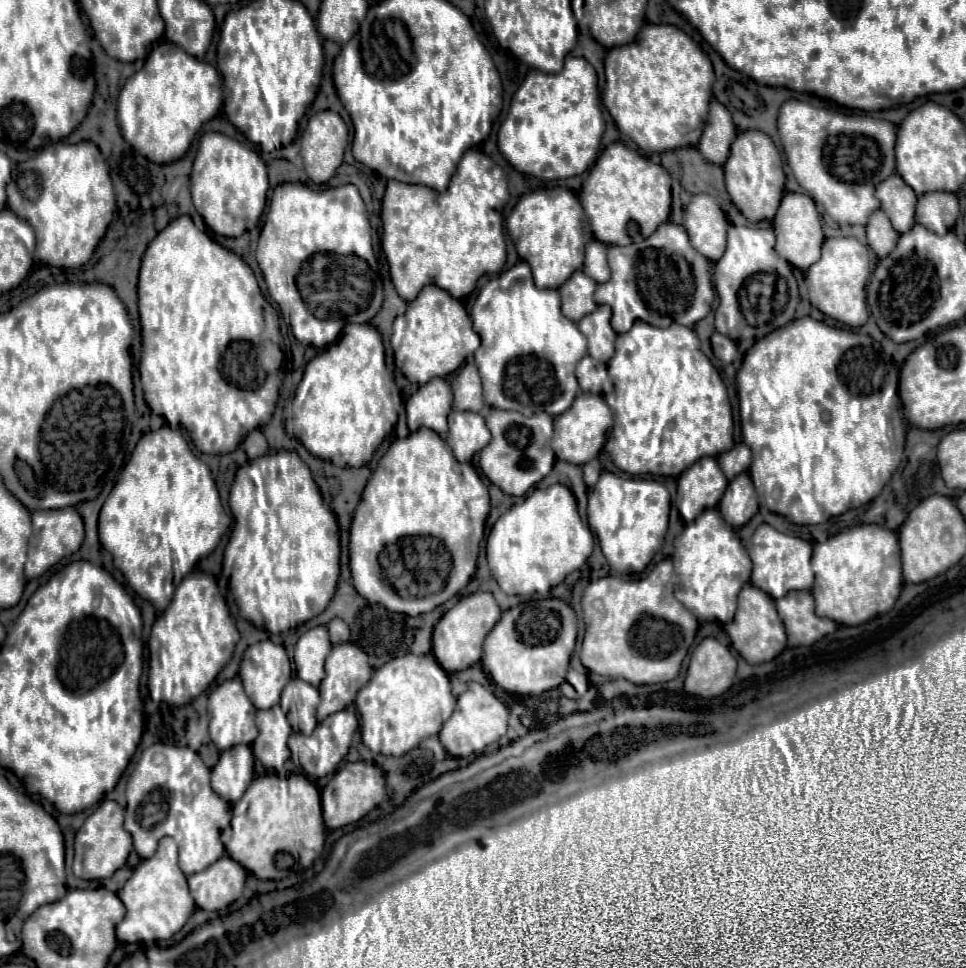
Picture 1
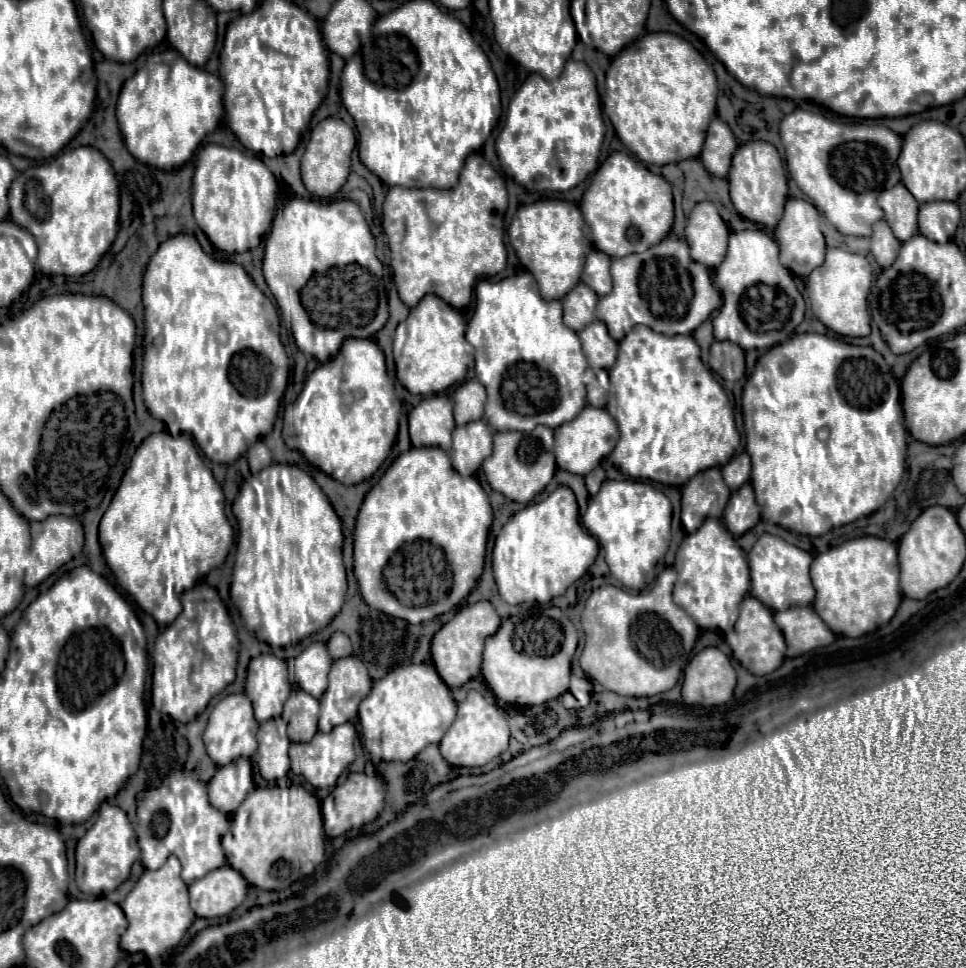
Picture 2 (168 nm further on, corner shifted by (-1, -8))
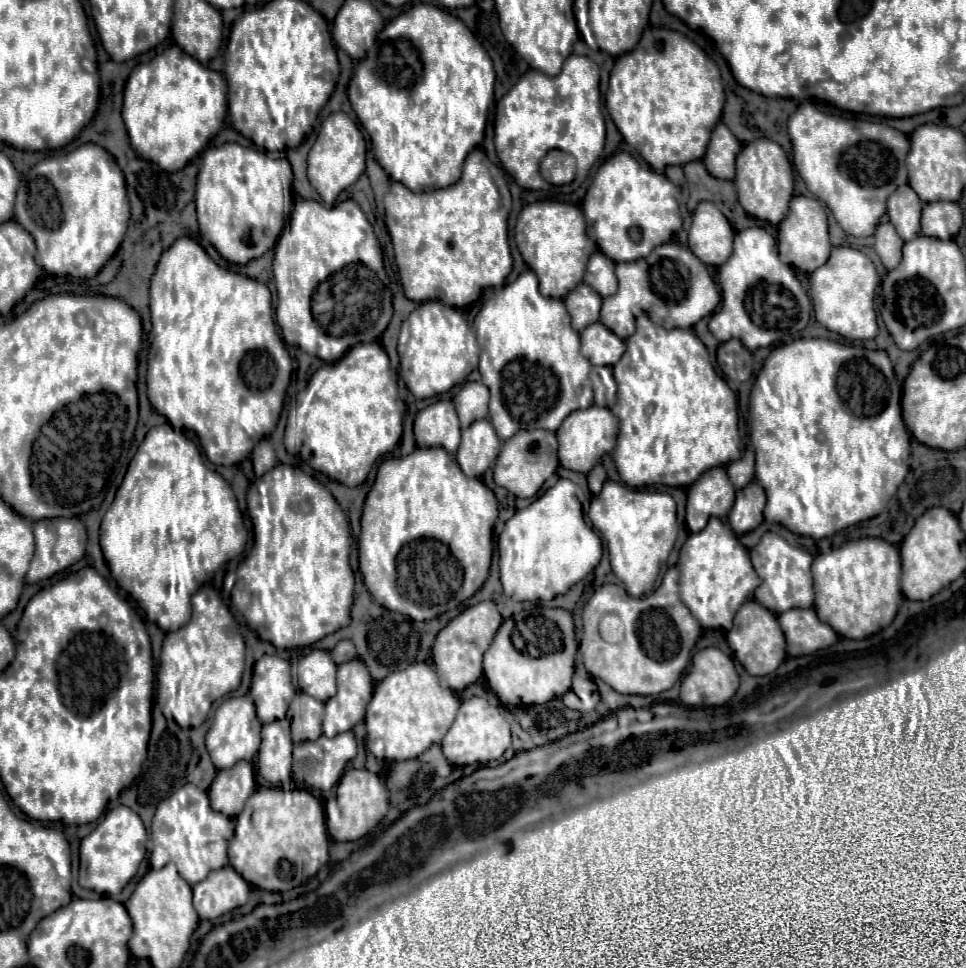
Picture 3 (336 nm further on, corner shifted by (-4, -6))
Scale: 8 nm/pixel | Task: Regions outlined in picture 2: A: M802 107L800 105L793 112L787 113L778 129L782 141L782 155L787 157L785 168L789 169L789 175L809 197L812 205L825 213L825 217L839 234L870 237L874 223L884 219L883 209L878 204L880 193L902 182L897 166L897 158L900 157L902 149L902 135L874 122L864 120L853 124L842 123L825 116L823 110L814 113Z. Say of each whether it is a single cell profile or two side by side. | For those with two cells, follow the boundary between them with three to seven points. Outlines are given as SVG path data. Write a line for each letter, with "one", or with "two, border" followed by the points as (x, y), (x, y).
A: one

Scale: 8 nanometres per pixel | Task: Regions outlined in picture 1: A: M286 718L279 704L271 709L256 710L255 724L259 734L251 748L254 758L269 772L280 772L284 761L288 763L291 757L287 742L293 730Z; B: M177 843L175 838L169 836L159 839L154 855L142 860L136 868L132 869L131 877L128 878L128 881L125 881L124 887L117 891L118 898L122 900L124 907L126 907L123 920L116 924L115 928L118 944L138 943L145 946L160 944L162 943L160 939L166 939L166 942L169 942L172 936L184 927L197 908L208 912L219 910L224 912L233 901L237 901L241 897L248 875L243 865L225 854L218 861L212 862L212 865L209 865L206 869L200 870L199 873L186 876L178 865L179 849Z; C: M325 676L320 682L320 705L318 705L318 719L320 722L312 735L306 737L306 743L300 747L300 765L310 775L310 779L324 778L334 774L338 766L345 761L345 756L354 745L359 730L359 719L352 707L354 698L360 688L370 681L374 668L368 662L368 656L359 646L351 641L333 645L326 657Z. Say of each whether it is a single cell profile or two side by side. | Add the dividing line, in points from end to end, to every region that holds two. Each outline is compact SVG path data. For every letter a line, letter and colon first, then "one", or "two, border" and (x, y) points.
A: one
B: two, border (187, 876), (188, 890), (197, 907)
C: two, border (351, 707), (332, 712), (320, 721)

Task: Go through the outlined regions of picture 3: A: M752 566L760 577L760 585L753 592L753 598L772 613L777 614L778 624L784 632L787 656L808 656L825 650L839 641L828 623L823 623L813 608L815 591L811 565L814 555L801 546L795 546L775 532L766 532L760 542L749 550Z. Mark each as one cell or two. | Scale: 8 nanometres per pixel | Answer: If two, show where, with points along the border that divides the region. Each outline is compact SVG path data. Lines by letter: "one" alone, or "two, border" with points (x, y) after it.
A: two, border (812, 608), (793, 607), (777, 614)

